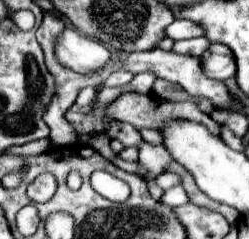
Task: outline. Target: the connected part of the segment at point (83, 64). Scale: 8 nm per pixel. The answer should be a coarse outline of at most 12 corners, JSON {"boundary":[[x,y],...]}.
{"boundary":[[67,27],[55,39],[63,67],[87,75],[111,53]]}

